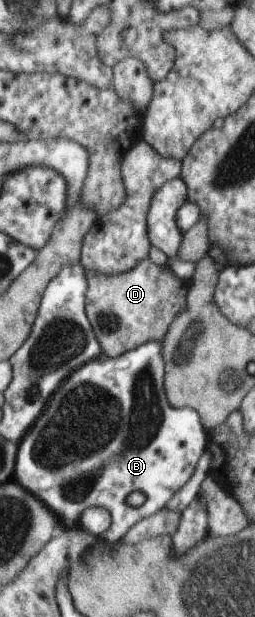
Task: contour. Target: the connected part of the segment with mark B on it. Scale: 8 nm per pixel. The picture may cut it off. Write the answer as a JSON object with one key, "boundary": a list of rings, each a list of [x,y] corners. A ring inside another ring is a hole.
{"boundary":[[[147,341],[141,347],[127,351],[119,357],[109,359],[109,357],[102,356],[78,367],[68,378],[64,379],[63,385],[52,396],[48,408],[37,418],[35,425],[28,431],[29,435],[25,435],[25,443],[21,443],[21,459],[17,459],[17,479],[21,479],[21,483],[25,483],[25,487],[29,487],[29,491],[41,495],[41,499],[45,499],[45,503],[49,503],[49,507],[53,507],[53,511],[57,511],[57,515],[61,515],[61,521],[69,527],[73,527],[79,521],[81,514],[90,507],[105,509],[111,515],[111,525],[107,531],[103,532],[102,536],[109,543],[119,542],[133,526],[145,518],[152,517],[167,505],[167,501],[191,479],[195,465],[197,465],[197,461],[205,449],[205,443],[207,443],[207,435],[203,429],[203,421],[199,421],[199,414],[189,407],[173,408],[169,403],[168,396],[165,395],[165,360],[161,355],[161,347],[163,347],[161,341]],[[135,491],[139,491],[145,496],[144,503],[139,507],[133,507],[127,503],[127,497]]]}

